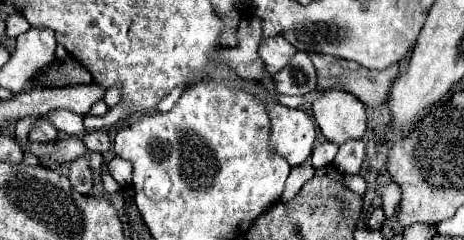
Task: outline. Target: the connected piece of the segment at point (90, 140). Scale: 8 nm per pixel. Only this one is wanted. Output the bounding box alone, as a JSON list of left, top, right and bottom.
[83,131,111,153]

